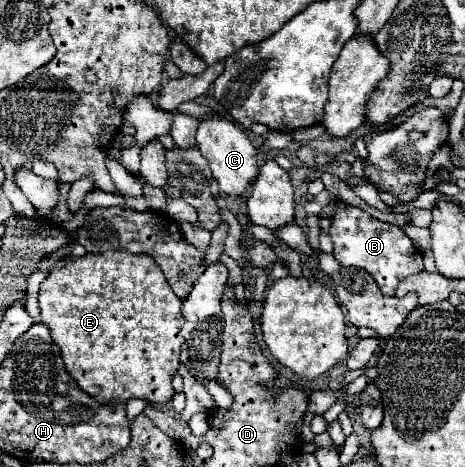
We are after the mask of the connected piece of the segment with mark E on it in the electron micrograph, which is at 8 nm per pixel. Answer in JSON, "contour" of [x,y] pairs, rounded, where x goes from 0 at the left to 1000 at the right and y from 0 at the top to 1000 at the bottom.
{"contour":[[[230,537],[230,542],[209,542],[209,546],[200,546],[200,542],[191,542],[183,550],[153,550],[148,546],[140,555],[127,555],[114,567],[114,576],[105,580],[105,593],[88,606],[84,662],[88,662],[88,692],[97,700],[105,700],[114,730],[123,730],[123,739],[131,747],[140,790],[161,812],[170,833],[183,837],[187,846],[196,846],[209,863],[247,867],[247,863],[269,863],[277,854],[308,854],[308,859],[320,859],[329,867],[355,867],[359,859],[368,859],[368,850],[372,850],[368,816],[381,799],[385,756],[389,756],[389,739],[394,739],[394,722],[385,713],[389,696],[394,696],[394,675],[389,675],[394,645],[368,623],[363,606],[355,602],[355,589],[346,585],[346,576],[338,576],[338,563],[320,546],[282,546],[273,537]]]}

